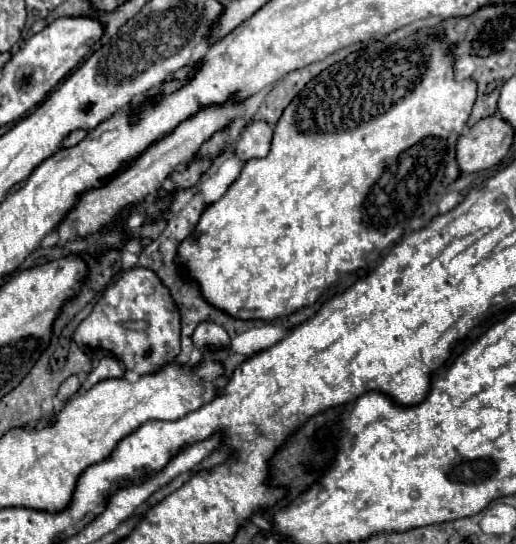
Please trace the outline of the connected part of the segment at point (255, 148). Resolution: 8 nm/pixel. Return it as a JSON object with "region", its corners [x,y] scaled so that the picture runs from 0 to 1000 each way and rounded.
{"region":[[[506,221],[486,224],[467,243],[467,250],[459,257],[459,268],[455,268],[455,283],[467,294],[514,290],[514,283],[521,283],[525,254],[529,254],[529,235],[517,224],[506,224]]]}

